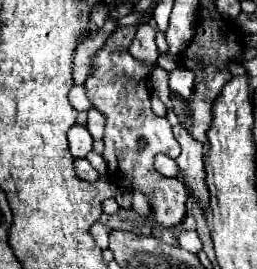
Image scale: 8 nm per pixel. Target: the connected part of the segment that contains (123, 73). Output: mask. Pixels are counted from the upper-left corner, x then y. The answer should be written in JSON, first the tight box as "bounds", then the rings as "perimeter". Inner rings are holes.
{"bounds":[85,27,189,227],"perimeter":[[[117,27],[111,35],[113,39],[105,41],[105,47],[93,55],[93,73],[85,81],[87,95],[95,109],[99,109],[107,117],[105,125],[105,151],[109,179],[113,179],[119,187],[141,191],[149,197],[149,205],[155,211],[155,219],[167,227],[173,227],[185,217],[185,201],[189,191],[185,183],[179,179],[167,179],[153,167],[153,157],[157,153],[165,153],[171,159],[179,157],[177,139],[171,133],[171,125],[165,117],[157,117],[151,111],[151,95],[147,89],[147,77],[155,69],[155,65],[143,65],[127,53],[135,37],[135,27]],[[139,141],[145,141],[145,147],[139,147]]]}

